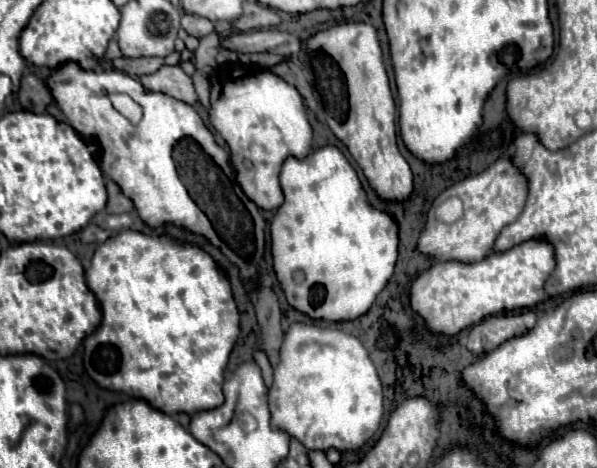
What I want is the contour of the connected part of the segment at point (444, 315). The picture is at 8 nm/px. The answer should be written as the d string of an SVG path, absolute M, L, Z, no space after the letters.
M528 240L518 244L506 252L490 254L476 264L462 264L462 262L436 262L428 272L420 274L410 286L410 306L412 310L426 322L430 332L442 336L456 336L460 330L470 328L486 320L486 316L500 316L514 310L530 310L538 302L546 300L544 282L554 270L554 248L546 240Z

